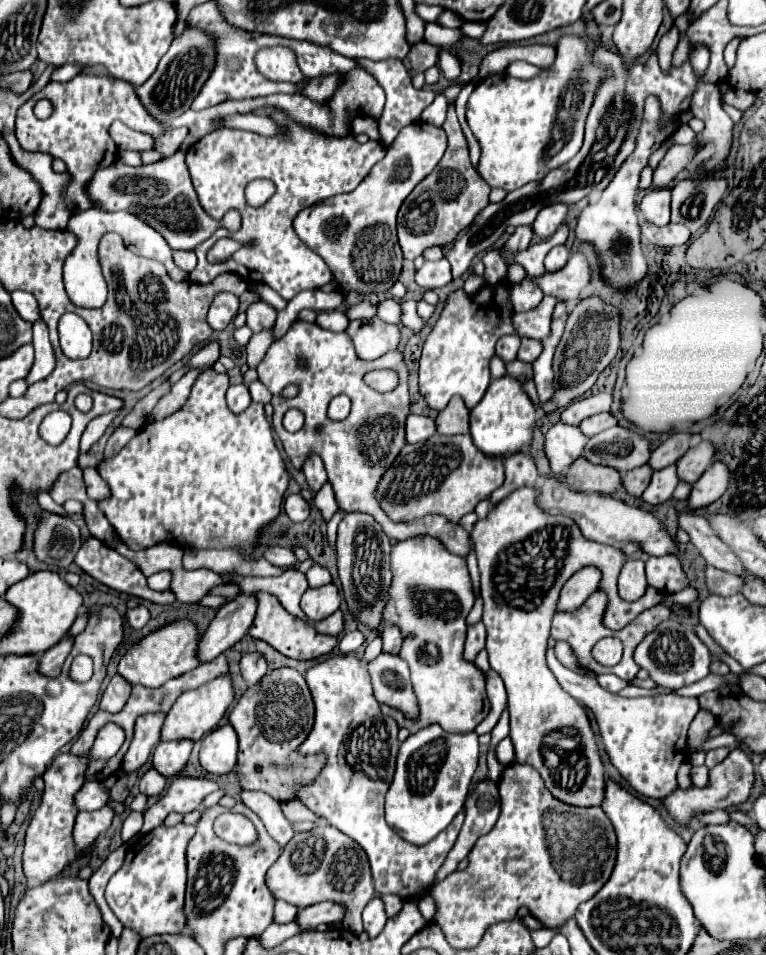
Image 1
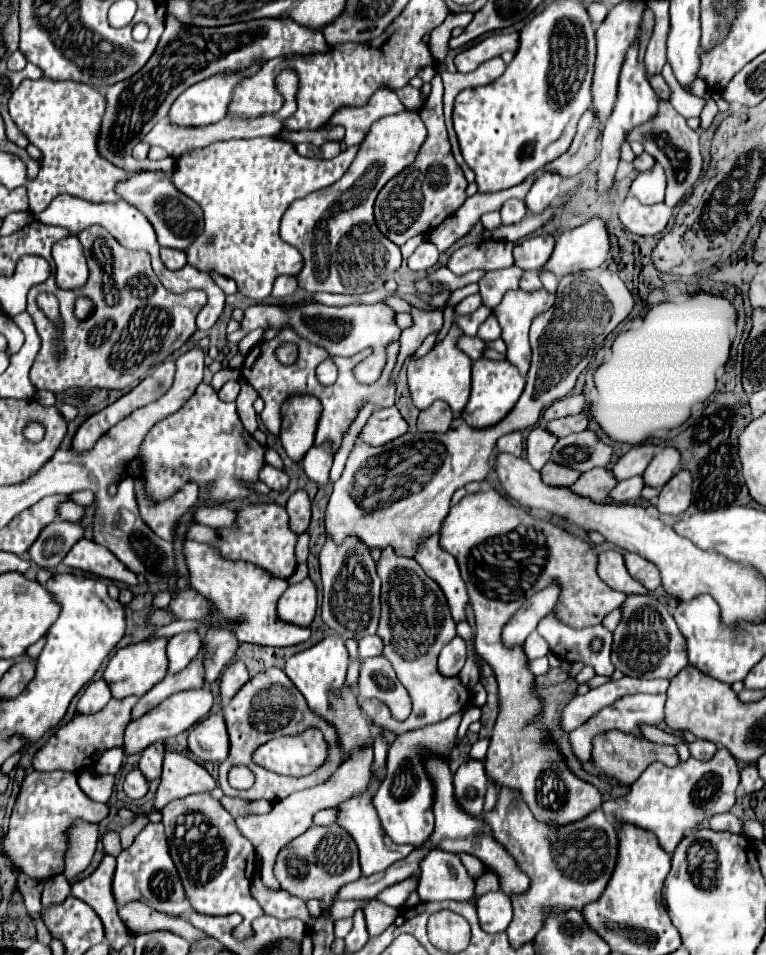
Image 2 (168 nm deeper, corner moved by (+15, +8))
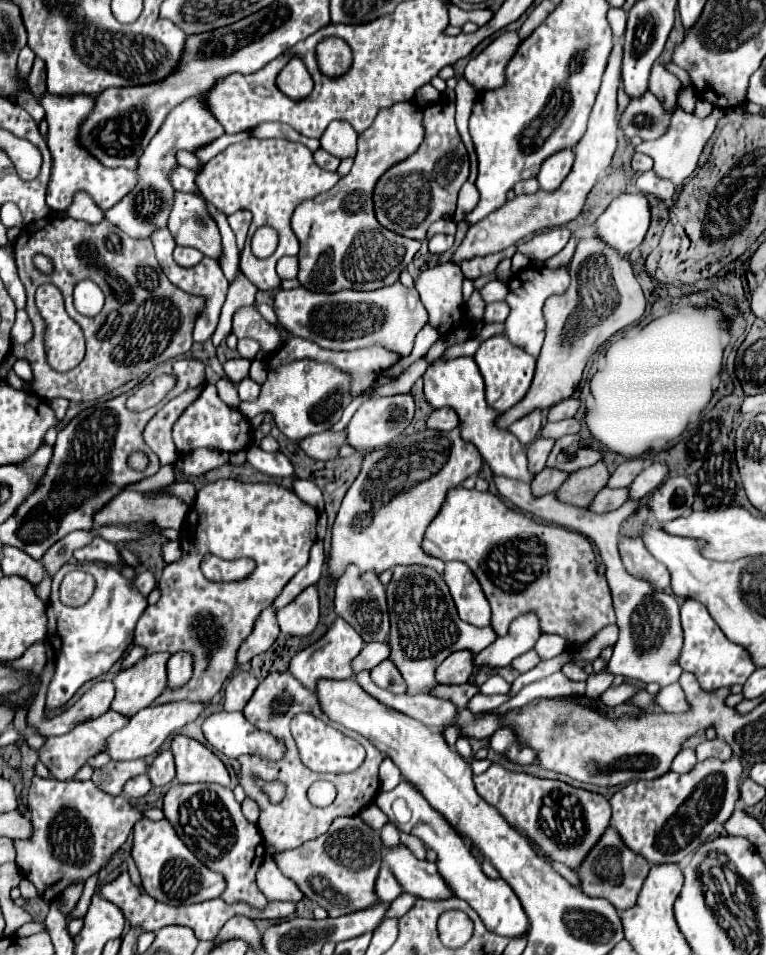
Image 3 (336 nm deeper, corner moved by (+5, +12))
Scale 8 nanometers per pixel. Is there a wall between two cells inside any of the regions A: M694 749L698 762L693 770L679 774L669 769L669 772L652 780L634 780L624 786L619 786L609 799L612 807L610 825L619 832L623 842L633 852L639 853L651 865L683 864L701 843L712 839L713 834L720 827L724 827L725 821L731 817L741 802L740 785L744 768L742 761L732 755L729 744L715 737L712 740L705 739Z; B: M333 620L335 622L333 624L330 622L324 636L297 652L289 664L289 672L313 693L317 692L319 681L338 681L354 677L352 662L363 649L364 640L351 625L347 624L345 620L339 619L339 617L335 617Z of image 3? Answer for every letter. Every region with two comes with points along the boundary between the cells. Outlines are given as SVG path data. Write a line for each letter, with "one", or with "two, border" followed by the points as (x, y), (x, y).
A: two, border (731, 754), (727, 759), (719, 759), (712, 756), (698, 761)
B: one

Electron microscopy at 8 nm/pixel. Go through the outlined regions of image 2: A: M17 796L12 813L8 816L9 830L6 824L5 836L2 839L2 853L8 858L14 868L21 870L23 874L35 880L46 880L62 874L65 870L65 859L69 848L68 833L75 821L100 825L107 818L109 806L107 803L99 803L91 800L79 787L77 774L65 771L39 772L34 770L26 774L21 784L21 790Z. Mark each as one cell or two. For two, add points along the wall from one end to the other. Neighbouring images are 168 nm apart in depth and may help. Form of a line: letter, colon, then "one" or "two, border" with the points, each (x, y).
A: one

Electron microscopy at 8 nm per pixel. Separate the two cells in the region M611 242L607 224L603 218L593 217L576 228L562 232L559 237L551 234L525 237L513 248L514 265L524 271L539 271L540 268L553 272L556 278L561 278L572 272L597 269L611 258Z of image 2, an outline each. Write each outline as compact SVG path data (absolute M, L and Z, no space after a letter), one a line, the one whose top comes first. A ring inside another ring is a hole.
M593 217L584 224L566 230L559 237L556 237L556 244L551 258L543 268L553 272L553 275L559 279L565 275L572 274L572 272L597 269L602 267L602 264L609 262L611 247L609 230L607 230L605 220Z
M551 234L525 237L513 248L514 265L524 271L539 271L551 258L556 237Z

